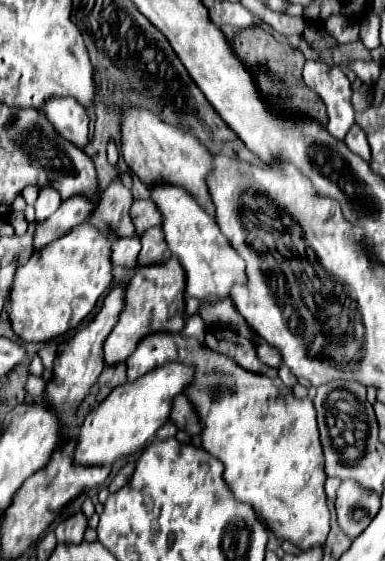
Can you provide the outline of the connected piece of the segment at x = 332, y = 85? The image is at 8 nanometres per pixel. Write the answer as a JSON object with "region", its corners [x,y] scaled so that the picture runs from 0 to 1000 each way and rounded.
{"region":[[[803,107],[787,121],[787,143],[797,153],[823,160],[839,175],[855,203],[849,232],[891,250],[901,232],[922,221],[922,193],[912,185],[912,146],[886,121],[865,121],[844,111]]]}

